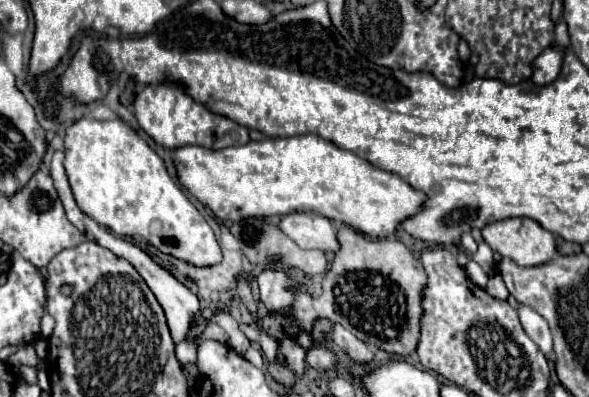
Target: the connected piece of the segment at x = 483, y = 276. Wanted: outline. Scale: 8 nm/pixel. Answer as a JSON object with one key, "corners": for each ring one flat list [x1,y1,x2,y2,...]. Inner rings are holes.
{"corners":[[469,261,469,267,467,269,471,269,471,281,475,285,479,285,479,287,485,289,485,285,487,285,487,273,477,263,473,263,473,261]]}

